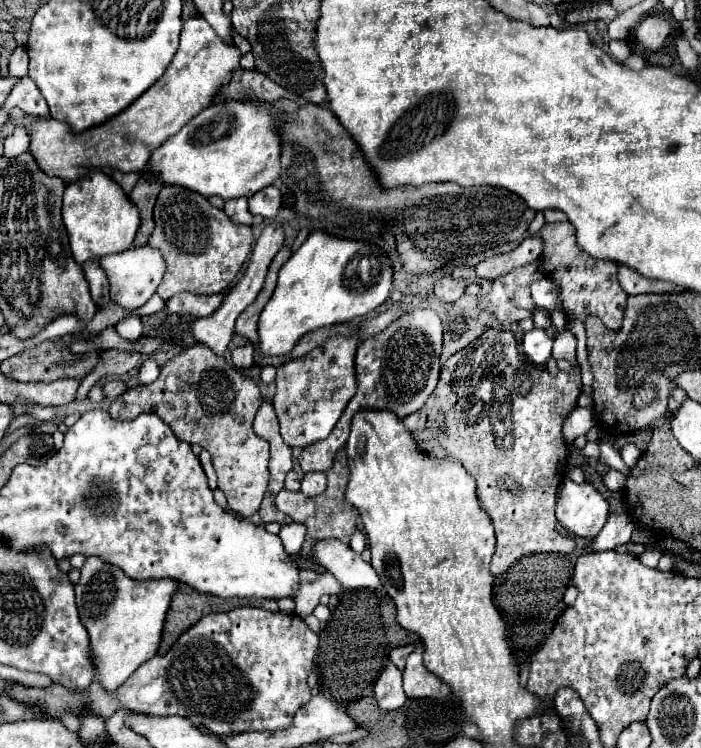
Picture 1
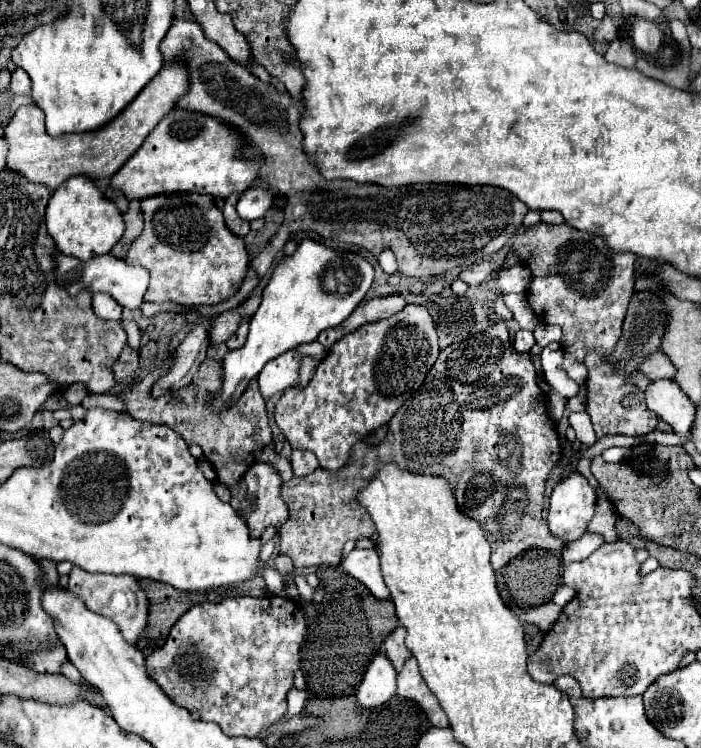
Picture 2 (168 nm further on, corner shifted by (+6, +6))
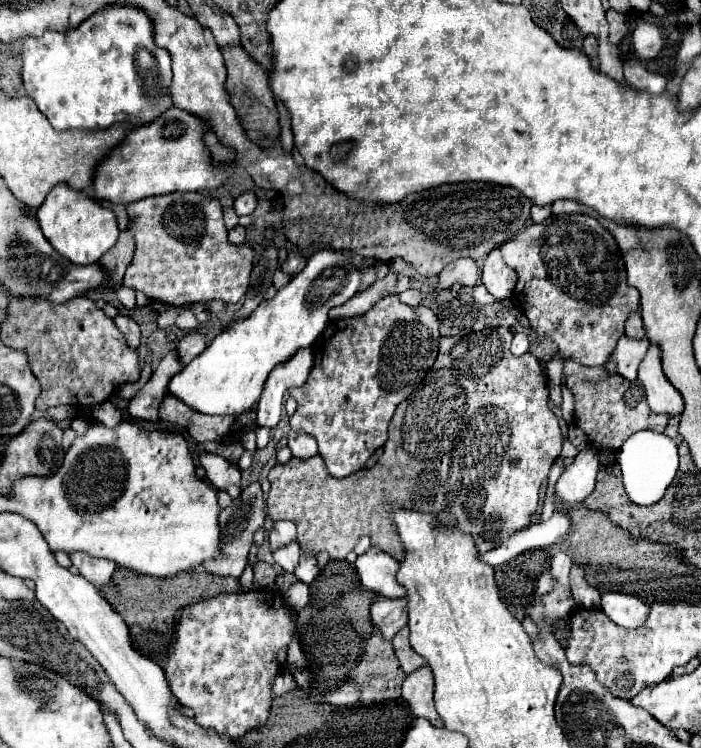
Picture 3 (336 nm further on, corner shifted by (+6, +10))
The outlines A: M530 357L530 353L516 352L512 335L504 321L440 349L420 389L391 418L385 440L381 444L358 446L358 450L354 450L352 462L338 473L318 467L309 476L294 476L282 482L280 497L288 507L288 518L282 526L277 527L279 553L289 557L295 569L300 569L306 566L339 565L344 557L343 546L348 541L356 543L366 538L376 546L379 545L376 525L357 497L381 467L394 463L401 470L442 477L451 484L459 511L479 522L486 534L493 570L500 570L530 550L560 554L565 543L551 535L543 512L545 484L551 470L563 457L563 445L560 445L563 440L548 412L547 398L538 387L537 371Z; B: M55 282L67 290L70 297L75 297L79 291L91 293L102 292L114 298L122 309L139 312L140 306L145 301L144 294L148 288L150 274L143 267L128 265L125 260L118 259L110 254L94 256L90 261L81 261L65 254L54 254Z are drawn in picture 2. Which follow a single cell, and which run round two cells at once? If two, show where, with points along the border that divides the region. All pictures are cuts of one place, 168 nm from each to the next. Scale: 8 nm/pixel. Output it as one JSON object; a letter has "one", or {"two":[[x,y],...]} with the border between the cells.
{"A":"one","B":"one"}

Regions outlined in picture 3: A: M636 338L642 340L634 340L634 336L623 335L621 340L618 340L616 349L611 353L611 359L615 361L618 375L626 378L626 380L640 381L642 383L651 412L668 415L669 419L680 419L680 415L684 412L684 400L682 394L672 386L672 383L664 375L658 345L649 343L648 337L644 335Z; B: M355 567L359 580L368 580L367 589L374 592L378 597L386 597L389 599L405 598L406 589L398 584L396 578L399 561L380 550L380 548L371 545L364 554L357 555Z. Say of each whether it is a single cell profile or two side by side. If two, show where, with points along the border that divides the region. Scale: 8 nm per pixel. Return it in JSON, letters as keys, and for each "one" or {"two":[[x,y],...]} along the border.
{"A":{"two":[[649,343],[647,351],[637,368],[637,380]]},"B":"one"}

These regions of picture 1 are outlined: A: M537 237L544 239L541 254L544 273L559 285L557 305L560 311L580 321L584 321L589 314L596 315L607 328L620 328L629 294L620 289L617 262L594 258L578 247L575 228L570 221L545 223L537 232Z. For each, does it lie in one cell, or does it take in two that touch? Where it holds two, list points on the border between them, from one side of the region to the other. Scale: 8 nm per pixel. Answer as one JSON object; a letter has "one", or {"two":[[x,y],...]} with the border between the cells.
{"A":"one"}

